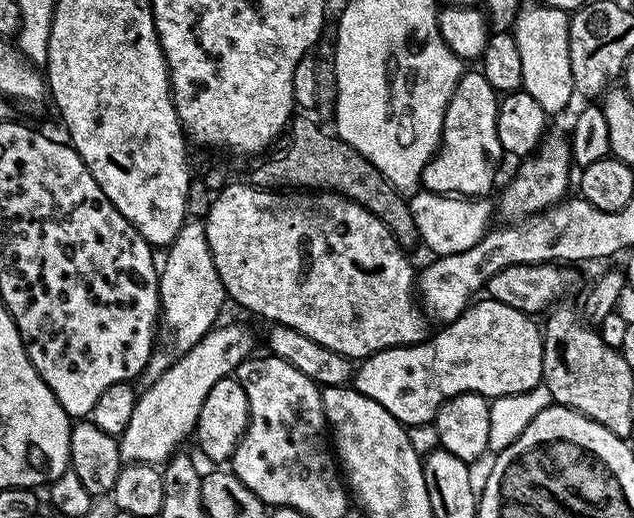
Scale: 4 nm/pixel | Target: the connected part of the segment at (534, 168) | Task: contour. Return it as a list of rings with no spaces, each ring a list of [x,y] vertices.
[[[555,133],[546,136],[535,153],[520,164],[519,172],[514,179],[504,186],[500,192],[502,195],[499,205],[497,201],[497,213],[503,217],[502,220],[509,223],[526,220],[535,213],[550,209],[568,194],[566,191],[570,186],[569,175],[573,162],[570,144],[561,138],[563,137]]]

